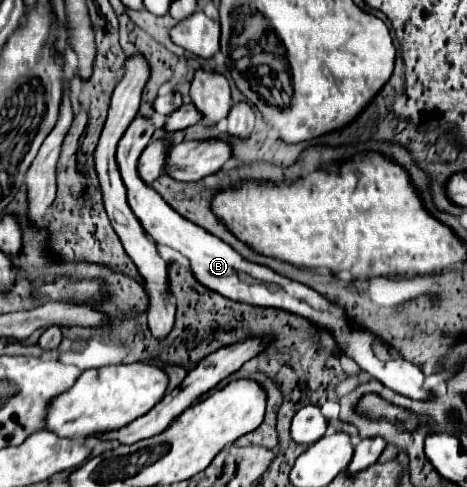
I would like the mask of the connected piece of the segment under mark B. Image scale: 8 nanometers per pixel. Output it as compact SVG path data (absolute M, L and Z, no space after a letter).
M137 115L137 119L133 119L129 123L127 131L123 133L123 137L119 141L117 163L119 163L119 171L121 171L121 177L123 177L125 187L127 187L129 205L131 205L133 213L137 215L137 219L141 221L141 225L145 227L147 235L157 245L173 247L183 257L187 257L189 263L191 263L195 279L203 287L207 287L207 289L211 289L211 291L215 291L215 293L219 293L219 295L223 295L231 301L259 305L259 307L275 307L275 309L285 309L285 311L291 311L295 315L301 315L301 317L309 319L313 325L317 325L319 329L327 329L333 335L339 351L343 355L351 357L353 361L357 361L357 365L365 373L369 373L373 379L381 381L385 387L389 387L395 393L401 393L409 399L419 399L419 401L431 401L433 399L433 391L425 387L425 375L421 373L421 369L417 365L405 361L389 343L385 343L385 349L383 349L383 341L377 339L373 333L355 329L353 323L349 323L347 313L341 305L331 303L329 299L325 299L315 289L311 289L303 283L291 281L289 277L283 277L283 275L275 273L273 269L269 269L265 265L257 265L257 263L243 259L225 241L217 239L215 235L209 235L209 231L205 231L203 227L181 217L177 211L173 211L161 199L161 195L157 195L151 187L147 187L137 177L137 161L139 161L141 151L149 145L153 131L155 131L153 121L149 117Z

